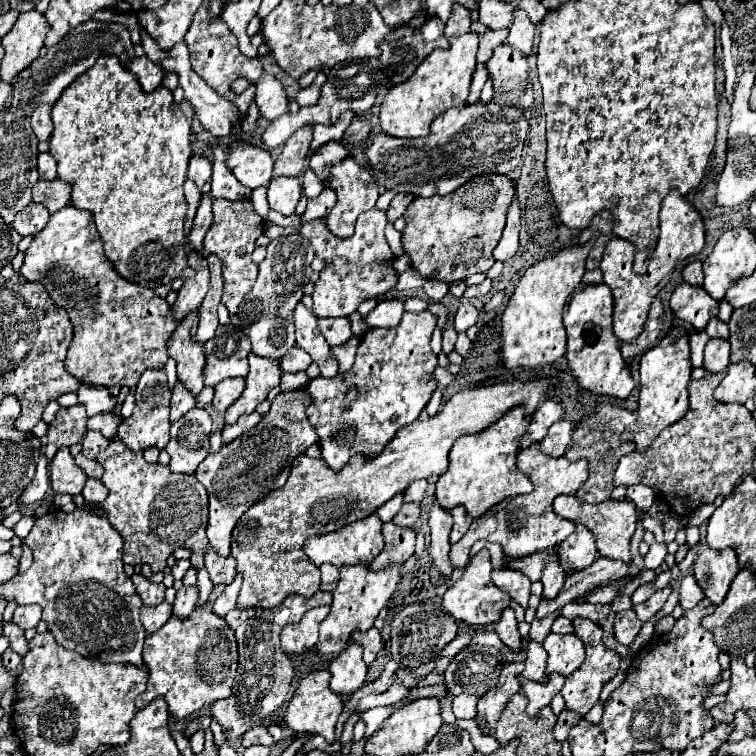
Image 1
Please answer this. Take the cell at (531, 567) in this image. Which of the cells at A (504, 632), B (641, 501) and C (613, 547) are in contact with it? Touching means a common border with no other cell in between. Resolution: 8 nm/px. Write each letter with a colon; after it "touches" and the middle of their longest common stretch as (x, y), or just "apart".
A: apart
B: apart
C: apart

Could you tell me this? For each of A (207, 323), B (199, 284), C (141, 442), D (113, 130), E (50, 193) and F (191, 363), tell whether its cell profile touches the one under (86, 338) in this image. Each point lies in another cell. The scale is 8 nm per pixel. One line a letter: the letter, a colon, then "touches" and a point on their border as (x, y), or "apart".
A: apart
B: touches (174, 313)
C: touches (148, 369)
D: touches (105, 254)
E: touches (60, 209)
F: touches (169, 338)

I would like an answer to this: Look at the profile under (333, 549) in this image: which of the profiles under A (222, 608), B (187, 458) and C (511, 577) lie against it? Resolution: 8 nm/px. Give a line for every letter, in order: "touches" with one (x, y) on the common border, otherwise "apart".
A: apart
B: apart
C: apart

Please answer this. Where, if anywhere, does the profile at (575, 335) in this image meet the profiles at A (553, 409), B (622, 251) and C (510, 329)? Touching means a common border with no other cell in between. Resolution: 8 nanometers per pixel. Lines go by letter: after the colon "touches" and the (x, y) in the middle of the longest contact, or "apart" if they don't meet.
A: apart
B: touches (612, 312)
C: touches (563, 321)

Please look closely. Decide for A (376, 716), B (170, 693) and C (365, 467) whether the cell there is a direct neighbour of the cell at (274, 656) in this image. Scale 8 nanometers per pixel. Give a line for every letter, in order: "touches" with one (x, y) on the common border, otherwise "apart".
A: apart
B: touches (236, 671)
C: touches (286, 597)

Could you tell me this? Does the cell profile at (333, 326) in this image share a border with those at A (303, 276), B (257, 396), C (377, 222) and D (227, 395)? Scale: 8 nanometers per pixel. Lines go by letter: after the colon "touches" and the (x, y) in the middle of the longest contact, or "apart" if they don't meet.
A: apart
B: apart
C: touches (333, 317)
D: apart

